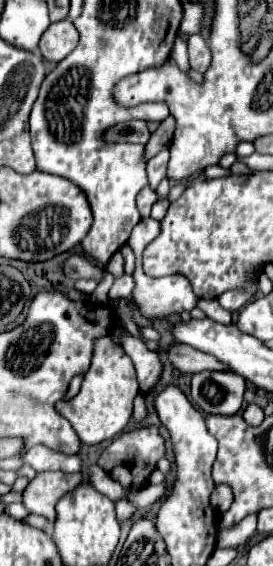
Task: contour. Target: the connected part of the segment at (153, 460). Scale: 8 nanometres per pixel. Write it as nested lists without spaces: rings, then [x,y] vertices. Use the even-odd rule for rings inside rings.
[[[142,426],[130,432],[122,432],[98,458],[98,466],[110,474],[114,482],[118,482],[126,492],[138,492],[150,484],[152,472],[158,468],[158,460],[166,458],[166,444],[158,432],[158,426]]]

